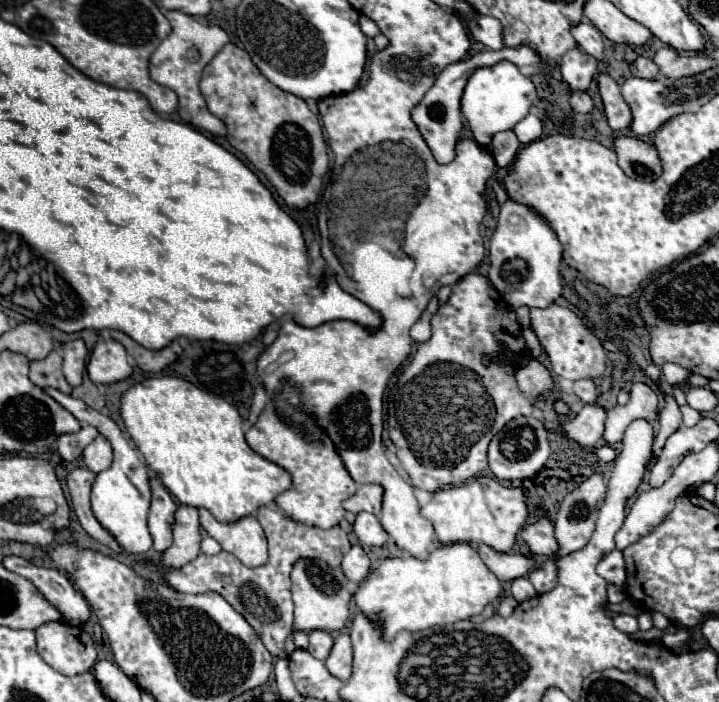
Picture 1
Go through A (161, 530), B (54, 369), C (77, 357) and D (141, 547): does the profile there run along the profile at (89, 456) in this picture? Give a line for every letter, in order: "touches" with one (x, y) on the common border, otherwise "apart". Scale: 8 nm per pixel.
A: apart
B: apart
C: apart
D: touches (111, 452)

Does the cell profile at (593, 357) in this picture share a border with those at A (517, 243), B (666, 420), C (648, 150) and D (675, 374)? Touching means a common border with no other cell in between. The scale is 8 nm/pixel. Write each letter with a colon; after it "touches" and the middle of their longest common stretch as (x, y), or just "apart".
A: touches (543, 307)
B: apart
C: apart
D: apart

